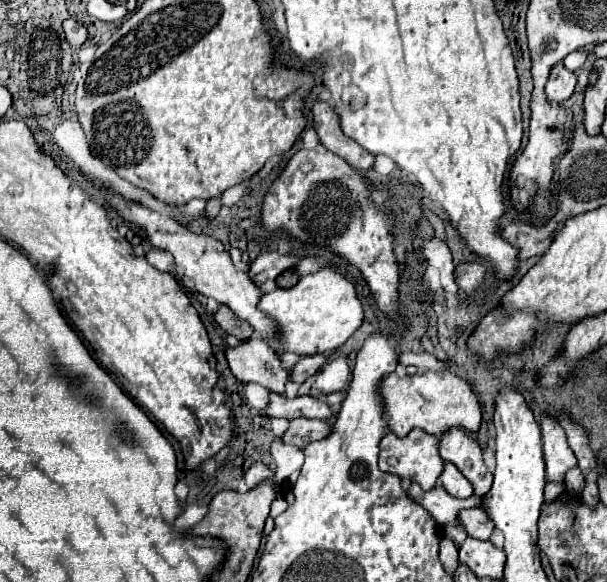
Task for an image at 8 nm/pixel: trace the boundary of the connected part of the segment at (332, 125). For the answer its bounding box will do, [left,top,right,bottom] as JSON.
[313,101,375,171]

